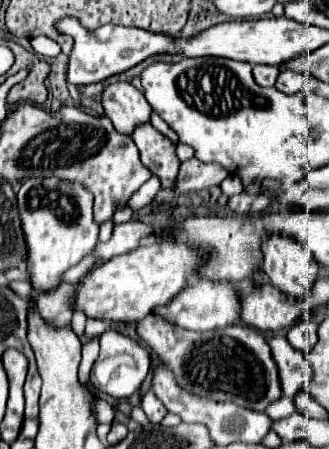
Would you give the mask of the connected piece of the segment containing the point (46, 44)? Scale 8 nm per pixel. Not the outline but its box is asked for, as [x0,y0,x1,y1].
[30,36,61,57]

